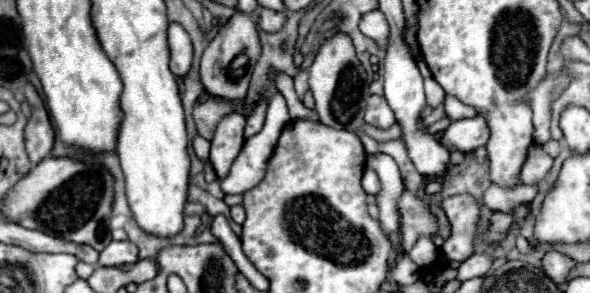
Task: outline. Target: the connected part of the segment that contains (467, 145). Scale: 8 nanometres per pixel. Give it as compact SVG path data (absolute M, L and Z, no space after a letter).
M476 114L474 118L462 118L450 124L450 128L442 134L440 142L448 150L460 150L460 152L472 152L478 146L484 146L488 142L490 128L484 116Z

